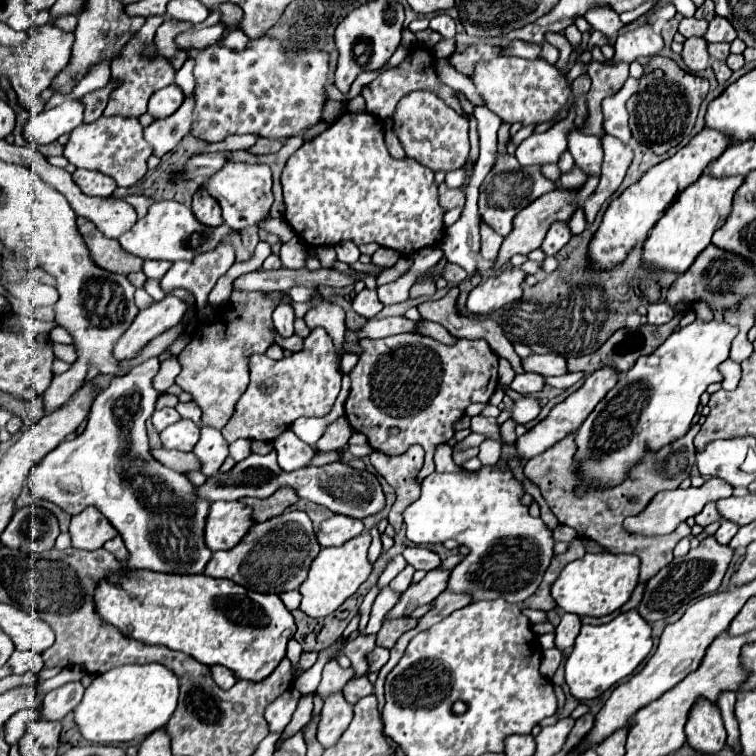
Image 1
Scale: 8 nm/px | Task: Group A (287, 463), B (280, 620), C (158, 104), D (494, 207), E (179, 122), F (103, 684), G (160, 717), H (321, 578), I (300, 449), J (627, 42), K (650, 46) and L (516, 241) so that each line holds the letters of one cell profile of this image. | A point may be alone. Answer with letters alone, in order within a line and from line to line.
A I
B
C
D
E
F G
H
J K
L

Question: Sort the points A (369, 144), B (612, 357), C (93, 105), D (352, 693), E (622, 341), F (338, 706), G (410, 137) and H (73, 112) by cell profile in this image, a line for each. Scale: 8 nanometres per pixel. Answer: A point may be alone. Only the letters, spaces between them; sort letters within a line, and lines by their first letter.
A
B E
C
D
F
G
H

